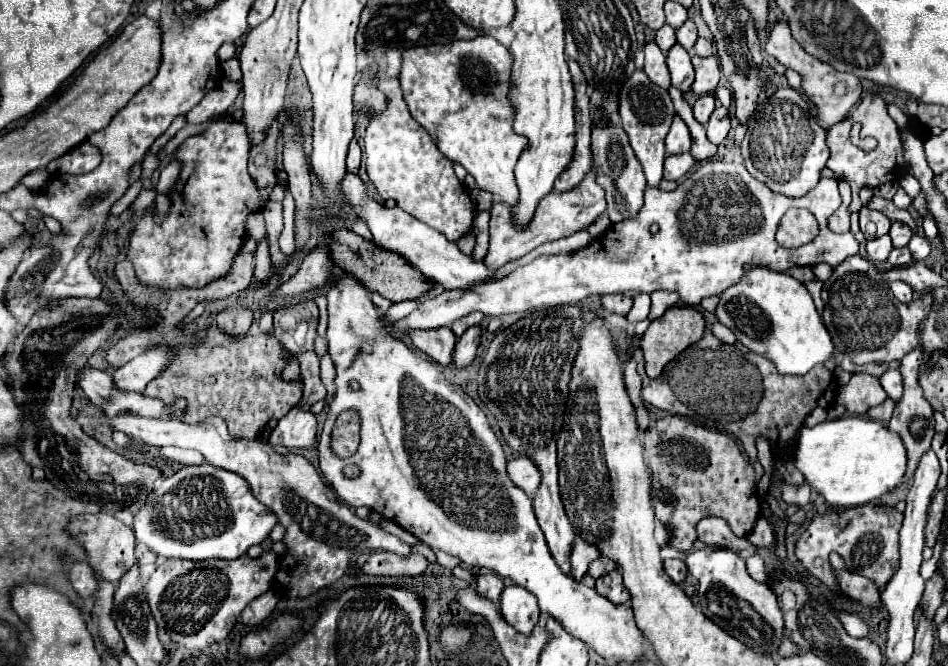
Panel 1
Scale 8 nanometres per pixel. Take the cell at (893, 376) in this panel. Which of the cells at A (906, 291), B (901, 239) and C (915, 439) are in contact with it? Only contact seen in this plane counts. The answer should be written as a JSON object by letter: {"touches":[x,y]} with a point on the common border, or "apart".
{"A":"apart","B":"apart","C":{"touches":[902,382]}}

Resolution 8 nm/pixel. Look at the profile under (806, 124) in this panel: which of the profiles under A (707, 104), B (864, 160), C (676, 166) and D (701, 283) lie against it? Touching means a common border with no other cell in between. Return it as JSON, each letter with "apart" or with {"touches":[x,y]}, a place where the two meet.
{"A":"apart","B":{"touches":[828,148]},"C":"apart","D":{"touches":[775,191]}}

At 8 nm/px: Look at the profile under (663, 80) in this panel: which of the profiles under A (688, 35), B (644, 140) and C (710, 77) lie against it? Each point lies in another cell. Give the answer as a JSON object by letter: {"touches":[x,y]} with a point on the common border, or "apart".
{"A":"apart","B":{"touches":[653,81]},"C":"apart"}

